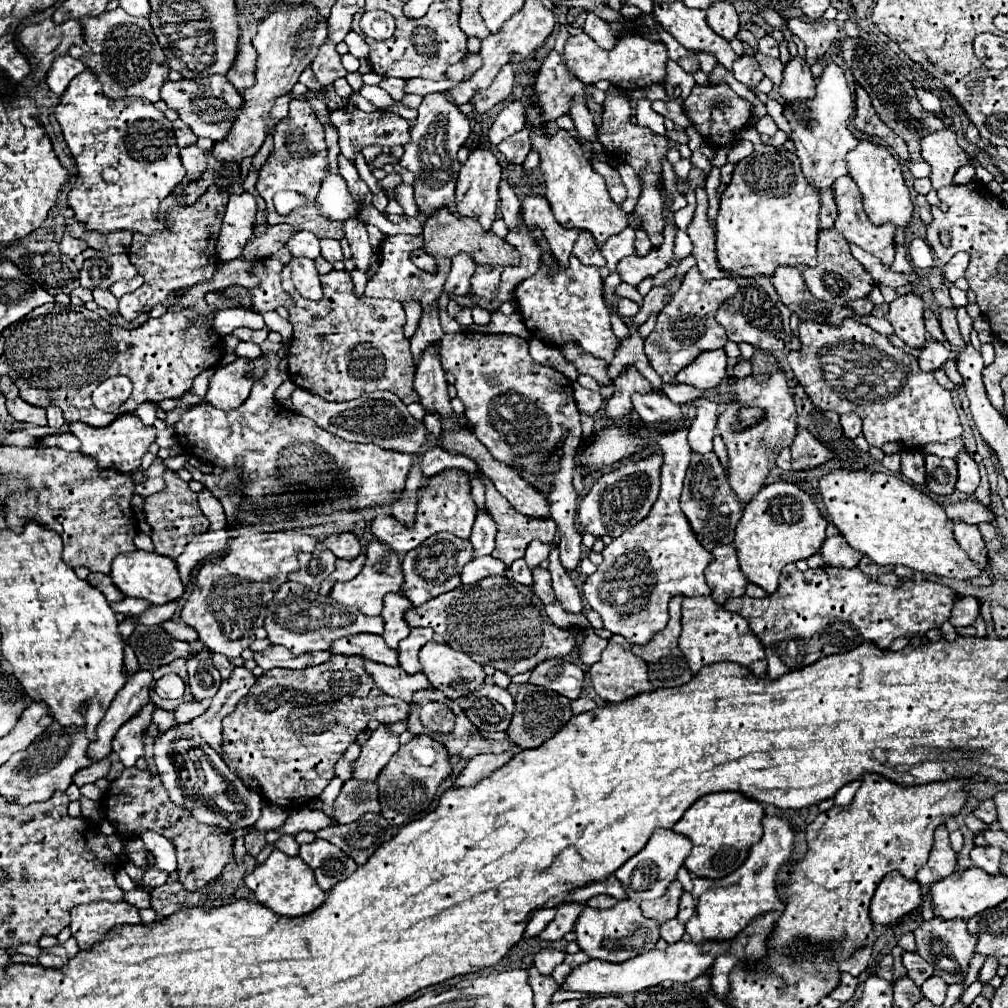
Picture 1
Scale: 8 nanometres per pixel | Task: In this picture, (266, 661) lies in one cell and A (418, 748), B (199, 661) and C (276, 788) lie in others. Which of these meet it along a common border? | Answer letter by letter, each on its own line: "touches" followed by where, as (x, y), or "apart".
A: apart
B: apart
C: touches (299, 669)

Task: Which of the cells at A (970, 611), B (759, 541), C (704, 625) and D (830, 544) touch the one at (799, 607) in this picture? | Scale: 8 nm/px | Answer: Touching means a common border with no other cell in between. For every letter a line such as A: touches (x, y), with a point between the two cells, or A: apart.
A: touches (952, 607)
B: touches (779, 578)
C: touches (753, 632)
D: touches (839, 567)

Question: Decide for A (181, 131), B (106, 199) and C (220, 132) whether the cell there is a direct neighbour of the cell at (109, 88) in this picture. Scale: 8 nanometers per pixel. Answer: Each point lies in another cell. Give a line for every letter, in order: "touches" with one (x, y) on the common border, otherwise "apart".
A: apart
B: touches (118, 98)
C: touches (160, 89)

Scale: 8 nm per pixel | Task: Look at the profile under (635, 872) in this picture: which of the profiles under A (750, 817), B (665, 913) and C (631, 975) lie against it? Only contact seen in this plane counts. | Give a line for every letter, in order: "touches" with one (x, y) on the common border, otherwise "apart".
A: touches (687, 840)
B: touches (661, 895)
C: apart

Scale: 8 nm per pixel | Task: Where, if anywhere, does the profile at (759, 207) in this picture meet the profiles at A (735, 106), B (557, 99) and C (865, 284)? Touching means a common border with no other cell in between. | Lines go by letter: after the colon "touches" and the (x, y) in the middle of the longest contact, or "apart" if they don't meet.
A: touches (738, 130)
B: apart
C: touches (816, 252)

